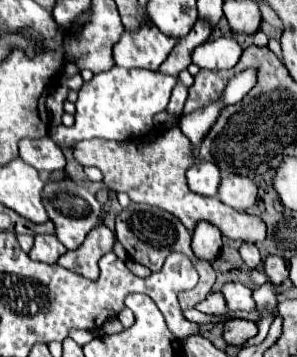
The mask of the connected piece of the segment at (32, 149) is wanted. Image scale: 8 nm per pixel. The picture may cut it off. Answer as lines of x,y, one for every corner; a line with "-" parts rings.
44,137
44,139
22,139
20,141
20,159
32,165
40,173
50,173
56,169
64,169
66,159
60,147

